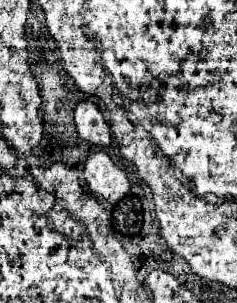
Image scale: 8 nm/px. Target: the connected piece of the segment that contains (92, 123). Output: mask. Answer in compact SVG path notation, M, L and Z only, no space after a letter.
M81 101L75 107L75 129L83 141L107 147L111 143L111 127L99 107L91 101Z

